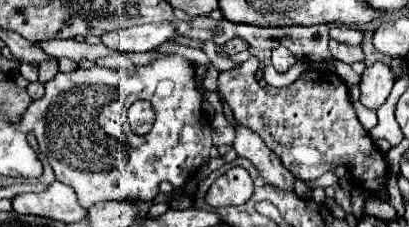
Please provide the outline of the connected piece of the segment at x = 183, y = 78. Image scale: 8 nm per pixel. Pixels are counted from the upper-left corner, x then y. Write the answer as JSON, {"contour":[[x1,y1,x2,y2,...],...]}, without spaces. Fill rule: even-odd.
{"contour":[[169,55,169,57,163,57,163,59,151,61,149,65,145,65,145,67,135,67,135,69,129,71,129,73,121,73,121,71,113,71,113,69,105,69,105,67,93,67,93,69,87,69,87,71,77,69,77,71,71,71,71,73,57,73,51,81,45,83,45,95,43,95,41,99,33,101,33,103,29,105,29,109,25,111,25,115,23,115,23,125,27,125,27,129,37,137,39,149,41,149,43,155,47,157,47,161,49,161,53,173,55,173,55,179,61,181,61,183,65,183,65,185,69,185,69,187,73,187,73,191,77,193,79,203,81,203,85,209,89,209,91,205,95,205,95,203,99,203,99,201,109,201,109,199,117,199,117,201,151,201,151,199,159,193,159,185,161,185,163,181,169,181,175,189,183,187,183,185,195,175,195,171,203,165,203,161,209,159,209,151,211,151,211,147,213,147,213,143,211,143,211,133,213,133,213,129,211,129,211,123,209,123,207,115,205,115,203,109,201,109,201,93,195,89,193,73,195,73,193,63,189,63,187,59,183,59,183,57,179,57,179,55],[131,79,133,79,133,101,135,101,135,99,147,99,147,101,151,101,151,105,153,105,153,109,155,109,155,115,157,115,153,129,151,129,149,133,145,133,145,135,135,135,135,133,129,129,129,123,127,123,127,105,125,105,125,97,127,97,127,95,125,95,125,93,129,93,127,87,129,87,129,83,131,83]]}

